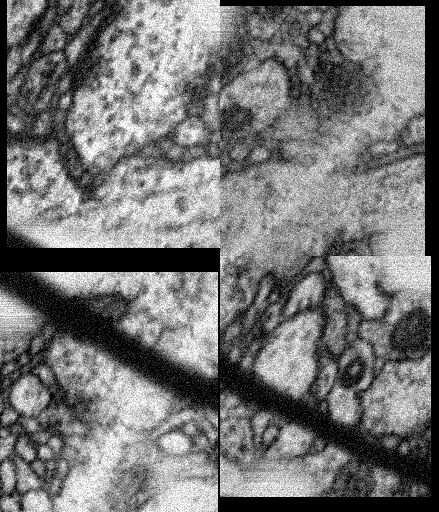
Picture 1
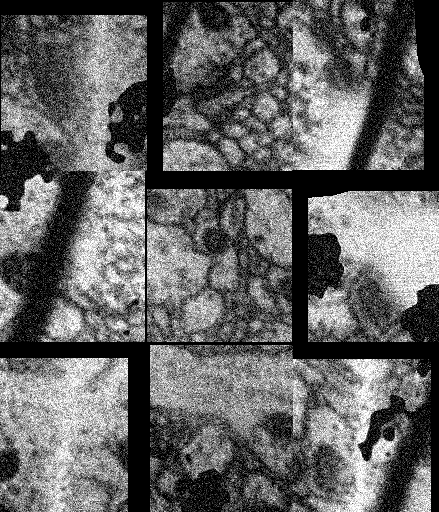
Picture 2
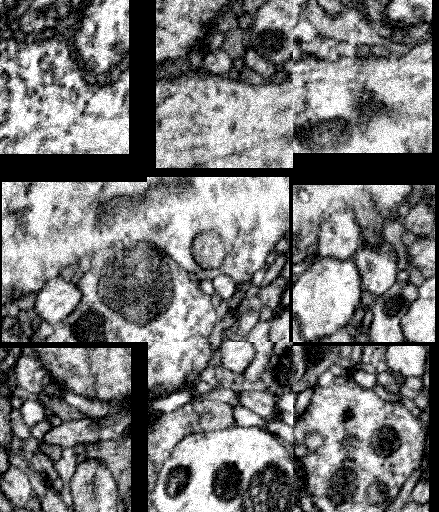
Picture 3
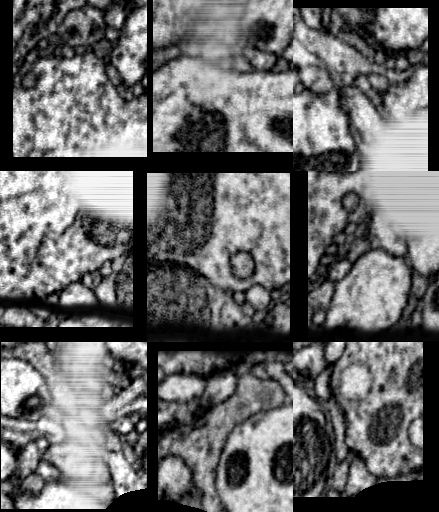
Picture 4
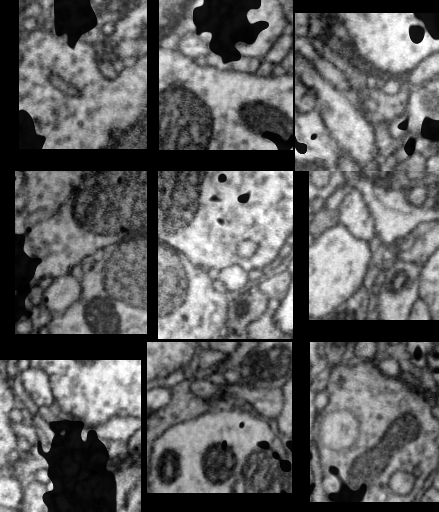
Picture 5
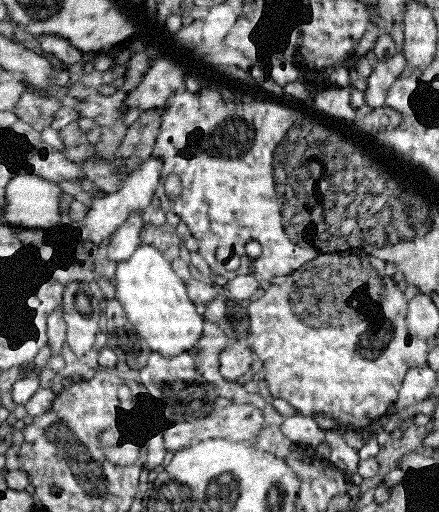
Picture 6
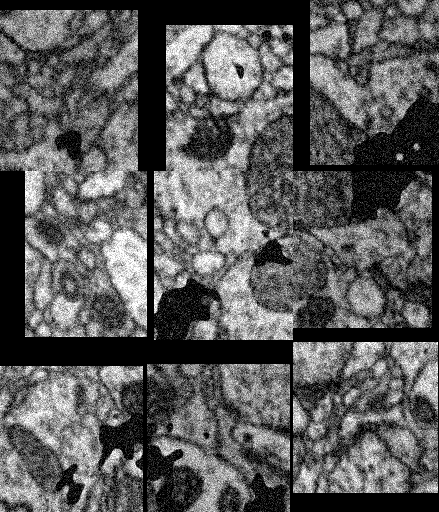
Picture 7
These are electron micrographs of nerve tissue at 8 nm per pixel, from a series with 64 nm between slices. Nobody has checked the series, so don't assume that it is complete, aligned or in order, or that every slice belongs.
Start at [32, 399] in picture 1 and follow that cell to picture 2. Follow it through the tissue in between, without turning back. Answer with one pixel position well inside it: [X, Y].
[263, 67]

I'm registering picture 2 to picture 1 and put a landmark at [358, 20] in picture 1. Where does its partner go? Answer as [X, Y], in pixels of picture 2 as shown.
[358, 226]

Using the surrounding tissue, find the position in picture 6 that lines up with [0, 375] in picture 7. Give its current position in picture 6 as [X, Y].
[47, 375]

